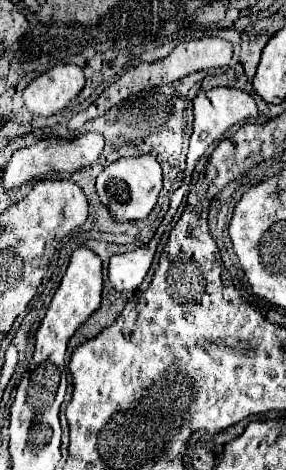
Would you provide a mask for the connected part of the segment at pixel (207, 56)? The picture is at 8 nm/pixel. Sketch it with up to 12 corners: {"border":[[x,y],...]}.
{"border":[[219,37],[181,43],[109,85],[69,129],[105,115],[129,95],[195,71],[227,67],[233,45]]}

